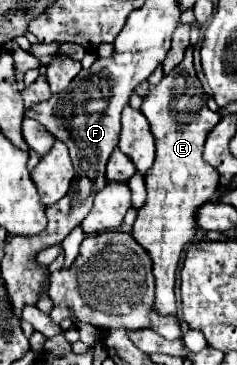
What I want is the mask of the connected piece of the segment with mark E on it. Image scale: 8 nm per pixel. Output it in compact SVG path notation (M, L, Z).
M177 66L173 72L181 76L165 76L161 84L151 88L147 98L142 100L141 112L149 120L157 154L153 168L143 176L147 200L137 212L131 232L131 236L151 256L155 272L155 312L163 316L177 314L173 294L175 272L185 244L189 244L199 230L197 210L203 204L209 204L213 198L215 202L219 200L219 174L203 160L203 144L211 128L221 120L221 114L209 110L207 94L195 76L195 68L191 68L191 72L179 72Z

